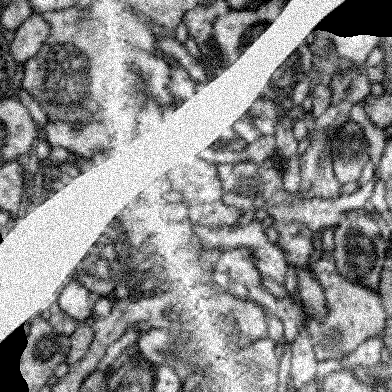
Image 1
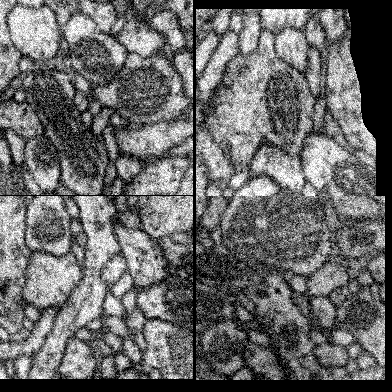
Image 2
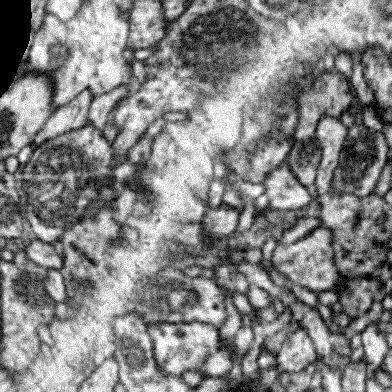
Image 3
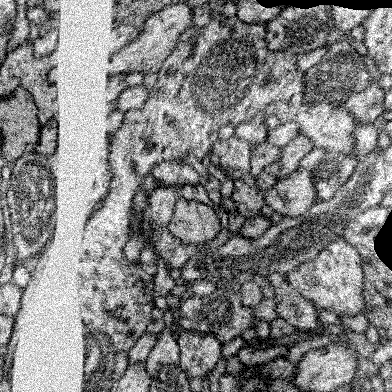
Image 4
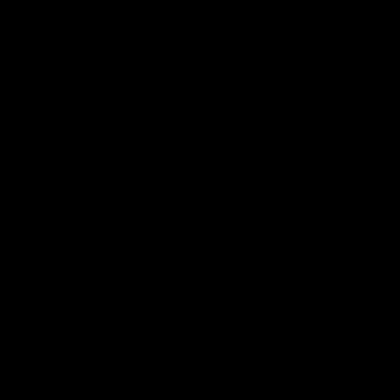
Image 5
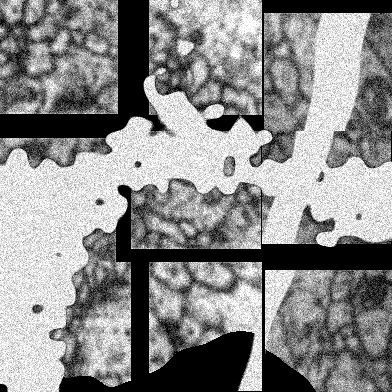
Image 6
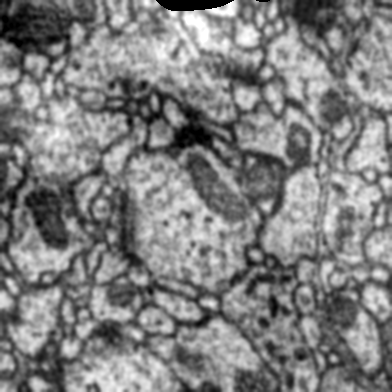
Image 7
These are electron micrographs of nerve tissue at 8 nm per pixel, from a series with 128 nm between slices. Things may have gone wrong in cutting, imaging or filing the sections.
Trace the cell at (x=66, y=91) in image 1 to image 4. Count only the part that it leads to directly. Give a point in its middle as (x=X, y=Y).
(x=23, y=71)

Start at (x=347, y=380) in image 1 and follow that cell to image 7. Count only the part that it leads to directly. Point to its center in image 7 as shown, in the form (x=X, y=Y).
(x=39, y=309)

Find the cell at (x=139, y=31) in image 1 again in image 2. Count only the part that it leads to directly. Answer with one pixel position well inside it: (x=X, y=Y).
(x=220, y=19)

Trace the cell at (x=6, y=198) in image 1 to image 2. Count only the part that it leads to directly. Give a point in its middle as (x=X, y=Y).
(x=351, y=205)

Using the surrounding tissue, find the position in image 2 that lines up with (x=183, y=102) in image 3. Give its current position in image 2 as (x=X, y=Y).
(x=177, y=143)

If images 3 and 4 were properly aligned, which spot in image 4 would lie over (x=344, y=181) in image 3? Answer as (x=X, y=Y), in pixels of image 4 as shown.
(x=355, y=193)

